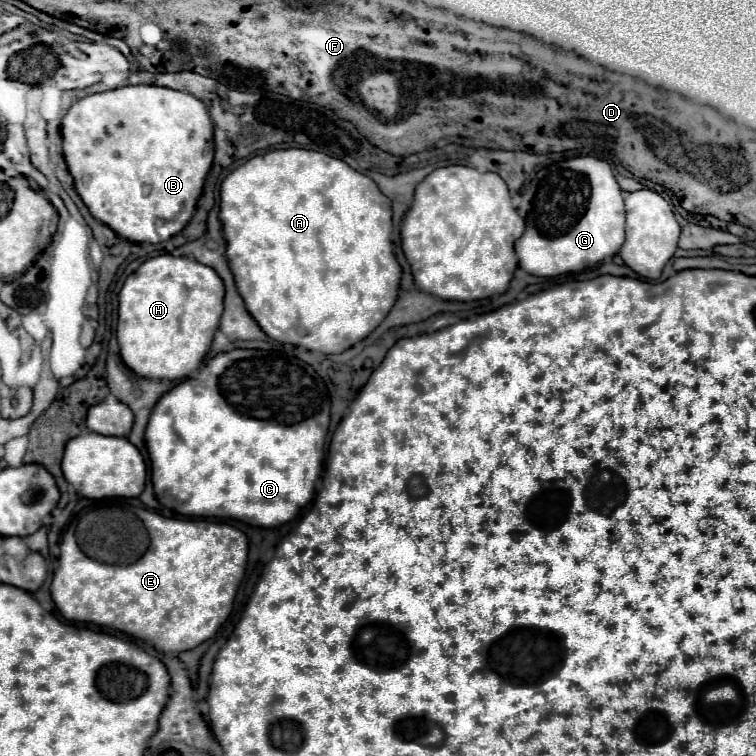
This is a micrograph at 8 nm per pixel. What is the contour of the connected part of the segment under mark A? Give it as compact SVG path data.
M279 149L269 151L265 155L251 157L247 163L239 165L235 171L227 175L221 183L221 221L227 241L227 259L229 267L235 275L237 289L247 305L247 311L255 317L259 327L279 343L291 343L297 347L305 347L309 351L317 351L323 355L335 355L351 349L355 343L365 339L371 331L379 327L379 323L387 317L389 309L397 301L399 283L401 283L401 265L397 263L391 247L391 229L393 229L393 213L391 199L385 197L379 187L363 173L351 169L345 161L329 157L325 153L309 151L309 149Z

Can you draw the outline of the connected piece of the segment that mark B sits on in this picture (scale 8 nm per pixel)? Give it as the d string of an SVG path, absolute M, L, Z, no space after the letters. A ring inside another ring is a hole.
M129 85L129 87L119 87L119 89L111 89L111 91L103 91L103 93L93 93L93 95L87 95L71 105L71 109L67 111L67 115L63 119L61 133L63 133L63 157L67 161L69 173L75 179L75 189L77 189L79 197L87 205L89 213L95 219L109 225L117 235L125 237L131 243L161 243L161 241L167 241L173 235L177 235L189 223L189 219L195 211L197 199L201 197L203 183L205 183L205 177L211 169L213 153L215 153L213 123L209 119L207 107L197 97L193 97L191 93L183 93L183 91L175 91L175 89L167 89L167 87L157 87L157 85L135 85L135 87Z

